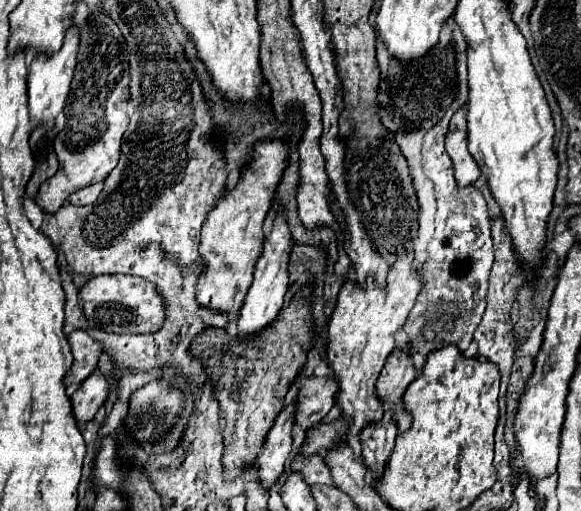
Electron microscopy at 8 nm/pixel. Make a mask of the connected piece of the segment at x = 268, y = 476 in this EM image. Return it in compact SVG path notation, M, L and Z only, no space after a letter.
M288 399L284 409L274 421L274 427L268 431L264 447L258 455L258 477L262 485L268 489L278 475L284 471L284 461L292 451L292 419L294 419L296 407L294 399Z

